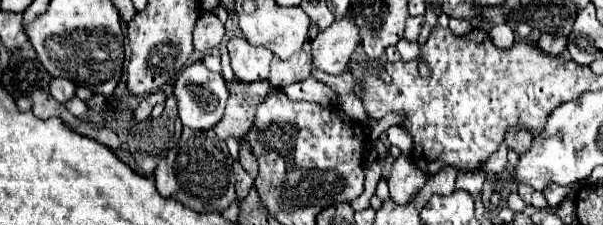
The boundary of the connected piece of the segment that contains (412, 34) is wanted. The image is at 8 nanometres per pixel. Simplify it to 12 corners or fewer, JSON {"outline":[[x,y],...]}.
{"outline":[[410,16],[406,20],[404,38],[416,40],[424,18]]}

